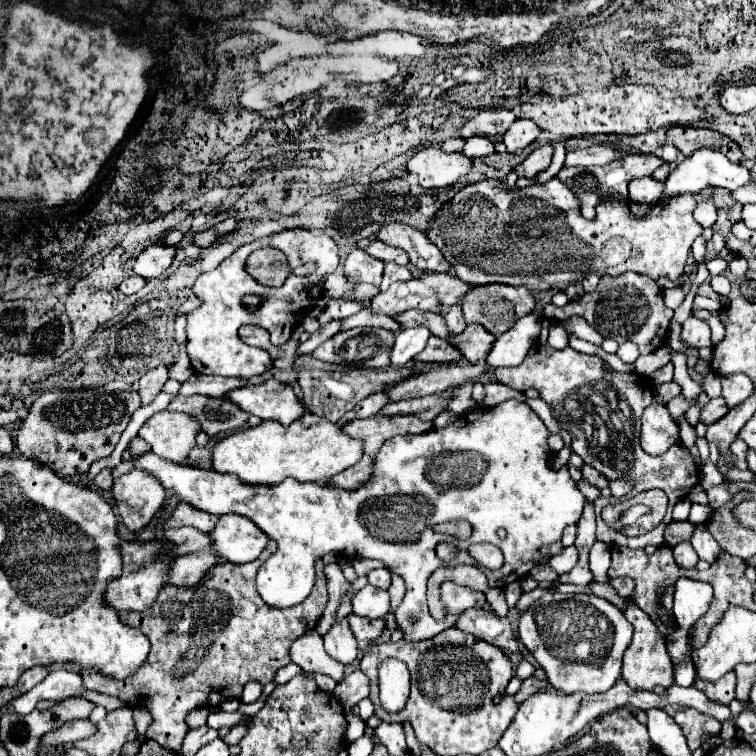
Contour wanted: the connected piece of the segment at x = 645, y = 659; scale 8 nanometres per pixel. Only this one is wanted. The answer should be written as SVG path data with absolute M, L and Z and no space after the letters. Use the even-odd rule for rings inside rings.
M632 600L626 602L624 616L634 626L634 636L632 636L632 644L628 646L628 650L624 654L623 678L633 690L653 691L657 685L668 688L674 680L674 672L672 672L672 660L668 656L666 640L664 640L662 632L658 632L658 628L654 628L654 622L650 620L650 616L646 616L646 612L642 612Z

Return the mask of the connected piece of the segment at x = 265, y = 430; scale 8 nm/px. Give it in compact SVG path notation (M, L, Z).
M306 412L300 420L288 426L264 420L262 424L246 430L238 430L212 448L212 470L222 474L236 474L244 484L278 484L284 478L298 482L326 484L332 476L350 468L362 458L362 442L346 436L338 424L322 420L312 412Z

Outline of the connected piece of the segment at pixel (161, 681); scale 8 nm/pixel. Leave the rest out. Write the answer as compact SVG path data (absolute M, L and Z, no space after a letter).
M270 540L266 550L254 562L248 562L248 564L230 564L230 562L222 564L220 562L214 568L210 568L210 572L196 586L190 586L190 588L164 586L152 608L144 612L122 612L120 614L122 624L138 628L144 636L150 636L152 650L146 662L142 664L142 668L132 678L125 680L106 678L94 668L80 670L84 678L84 688L88 691L97 691L107 696L120 698L130 708L148 710L152 714L152 724L146 730L146 738L156 740L162 748L170 752L178 752L178 748L182 748L182 740L186 738L186 732L190 730L186 724L186 716L194 708L200 708L200 706L212 708L212 706L220 706L224 700L240 698L246 682L260 682L262 686L266 686L276 676L276 670L290 662L290 656L288 656L290 644L298 636L302 636L302 632L312 630L326 608L328 592L326 592L326 574L324 574L322 560L318 560L316 564L314 590L302 604L294 608L278 610L278 608L270 608L258 596L256 582L254 582L256 570L274 550L276 550L276 544L274 540Z

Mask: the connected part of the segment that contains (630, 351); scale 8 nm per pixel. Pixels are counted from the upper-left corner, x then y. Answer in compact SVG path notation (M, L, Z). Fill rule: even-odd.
M624 342L624 344L620 344L620 348L618 348L616 356L618 356L622 362L626 362L626 364L634 364L634 362L636 362L636 358L640 356L640 352L638 352L638 348L636 348L634 344Z

